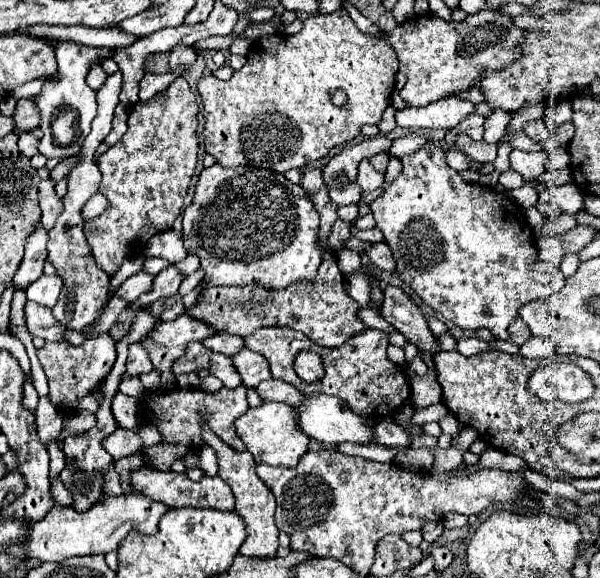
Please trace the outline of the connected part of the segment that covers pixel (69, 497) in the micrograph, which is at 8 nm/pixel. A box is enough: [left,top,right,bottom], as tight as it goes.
[51,478,73,508]

